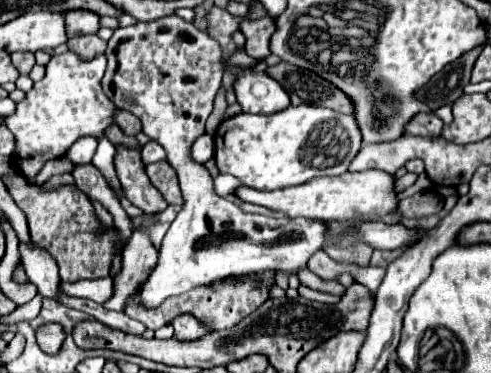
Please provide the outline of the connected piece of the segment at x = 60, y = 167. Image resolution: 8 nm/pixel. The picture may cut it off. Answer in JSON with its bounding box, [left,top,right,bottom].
[28,156,74,184]

